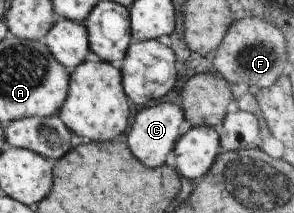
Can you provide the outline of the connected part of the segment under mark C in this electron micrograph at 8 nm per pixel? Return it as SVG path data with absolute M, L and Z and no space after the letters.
M158 103L150 107L142 108L135 115L130 133L128 133L128 148L138 161L142 161L148 167L160 167L165 165L166 156L174 150L174 143L184 132L186 121L182 109L172 103Z

